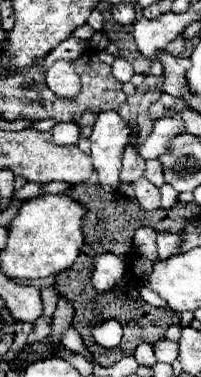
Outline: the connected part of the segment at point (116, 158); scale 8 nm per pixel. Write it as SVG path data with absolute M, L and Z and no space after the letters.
M113 110L101 112L97 116L97 122L93 124L93 134L89 138L93 166L99 174L101 188L107 192L115 190L119 184L121 158L123 158L123 150L129 134L131 134L131 128Z

